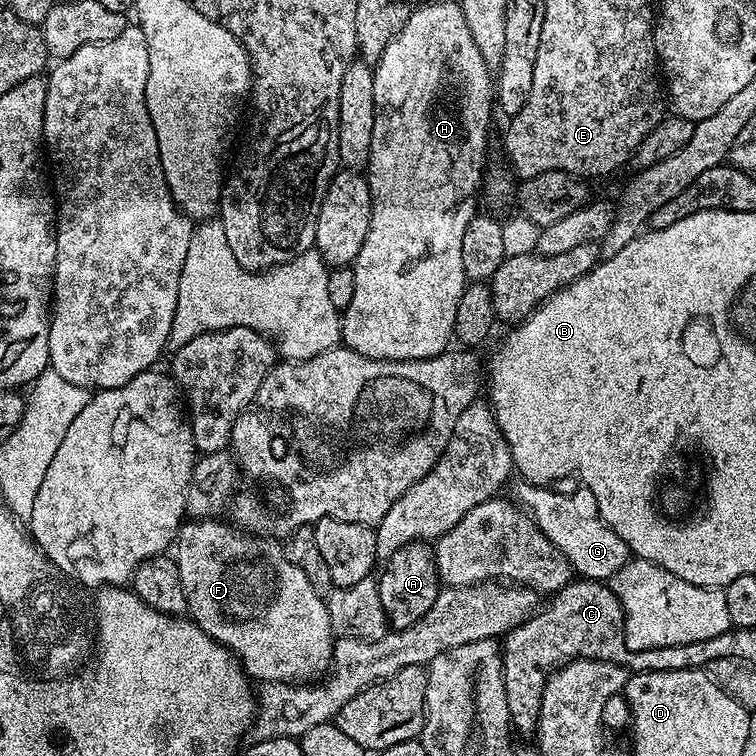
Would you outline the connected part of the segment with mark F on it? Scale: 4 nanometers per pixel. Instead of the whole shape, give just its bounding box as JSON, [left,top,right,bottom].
[174,518,334,682]

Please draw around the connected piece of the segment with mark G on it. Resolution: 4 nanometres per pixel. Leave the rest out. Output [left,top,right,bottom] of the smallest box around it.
[515,482,630,581]

